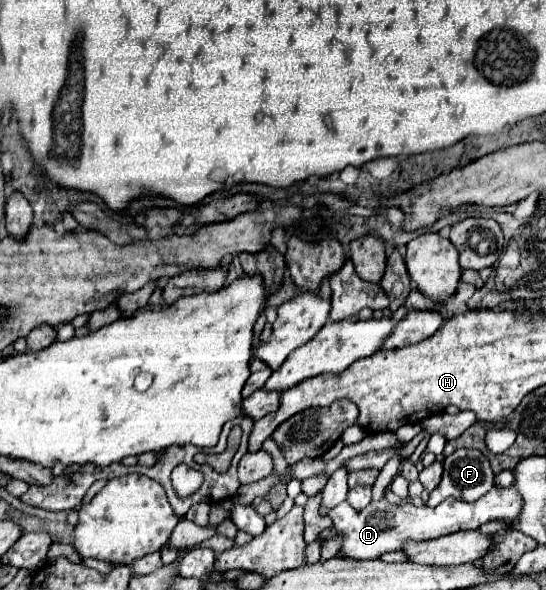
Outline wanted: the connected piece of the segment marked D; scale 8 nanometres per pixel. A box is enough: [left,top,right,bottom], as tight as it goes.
[328,487,522,561]

